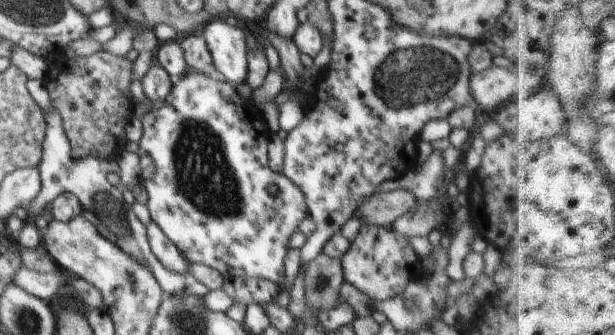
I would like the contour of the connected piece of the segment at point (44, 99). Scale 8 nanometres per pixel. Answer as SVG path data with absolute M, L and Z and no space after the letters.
M29 79L26 88L32 96L32 100L38 104L42 118L46 122L46 134L44 134L44 142L42 142L42 159L37 169L42 179L42 189L34 200L30 202L28 207L29 218L34 219L41 216L46 208L47 203L52 203L60 194L74 194L74 197L82 206L81 216L84 216L103 238L108 242L118 245L123 251L127 251L130 255L136 256L136 260L148 268L160 288L165 291L181 290L186 283L180 274L165 269L160 260L151 252L146 226L140 222L133 212L132 205L127 204L123 198L121 187L112 186L108 182L107 174L115 169L112 159L102 159L95 157L85 157L75 159L71 155L70 142L66 137L62 118L58 110L54 108L50 94L44 86L43 80Z

